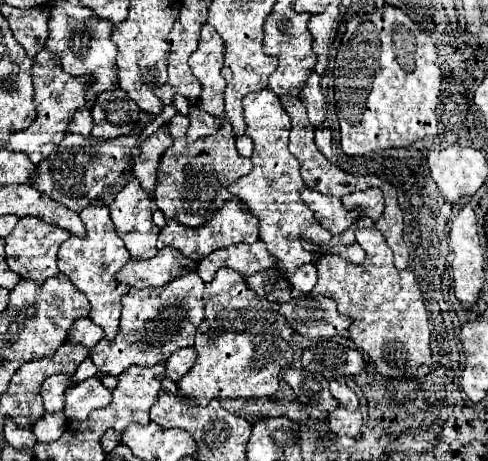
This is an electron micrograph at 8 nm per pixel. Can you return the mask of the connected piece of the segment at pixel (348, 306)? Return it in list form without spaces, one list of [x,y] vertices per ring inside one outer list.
[[[358,228],[356,242],[364,248],[366,260],[356,266],[348,260],[336,256],[324,256],[316,260],[318,268],[318,282],[312,294],[328,296],[338,304],[342,314],[348,314],[354,322],[350,326],[350,340],[364,352],[368,352],[370,360],[374,362],[376,370],[382,376],[390,378],[416,378],[416,370],[422,364],[432,364],[430,356],[424,352],[424,334],[420,334],[420,284],[412,270],[396,270],[392,260],[392,250],[384,242],[384,236],[376,228]]]

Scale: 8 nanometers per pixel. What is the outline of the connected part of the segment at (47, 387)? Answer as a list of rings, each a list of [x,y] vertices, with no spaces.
[[[56,374],[42,384],[40,396],[42,396],[46,412],[54,414],[54,412],[60,412],[64,408],[66,386],[70,386],[70,376],[64,376],[64,374]]]

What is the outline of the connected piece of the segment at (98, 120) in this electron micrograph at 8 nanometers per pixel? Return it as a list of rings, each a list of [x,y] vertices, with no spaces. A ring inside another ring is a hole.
[[[108,90],[100,94],[98,102],[92,108],[94,128],[92,136],[98,140],[116,140],[120,136],[128,136],[140,118],[140,108],[124,90]]]

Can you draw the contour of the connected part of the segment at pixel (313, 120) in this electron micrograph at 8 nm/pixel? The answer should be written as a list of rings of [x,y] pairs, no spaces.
[[[316,72],[308,74],[308,80],[298,96],[302,100],[302,104],[308,110],[308,120],[312,126],[320,128],[326,122],[326,100],[322,94],[322,86],[320,86],[320,76]]]

